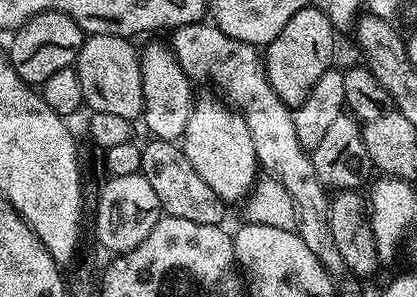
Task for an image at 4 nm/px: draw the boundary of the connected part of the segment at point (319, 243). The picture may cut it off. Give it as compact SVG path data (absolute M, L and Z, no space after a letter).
M210 22L175 28L172 36L174 57L186 75L191 78L207 76L222 91L221 99L244 118L248 134L252 134L252 146L256 146L259 169L278 182L292 198L296 231L299 238L304 240L304 245L312 250L326 269L339 267L342 264L340 250L336 250L336 242L332 242L332 230L328 222L328 189L316 174L311 153L302 148L300 138L296 138L293 111L280 102L276 90L272 90L268 82L263 53L253 44L240 42L224 34Z

